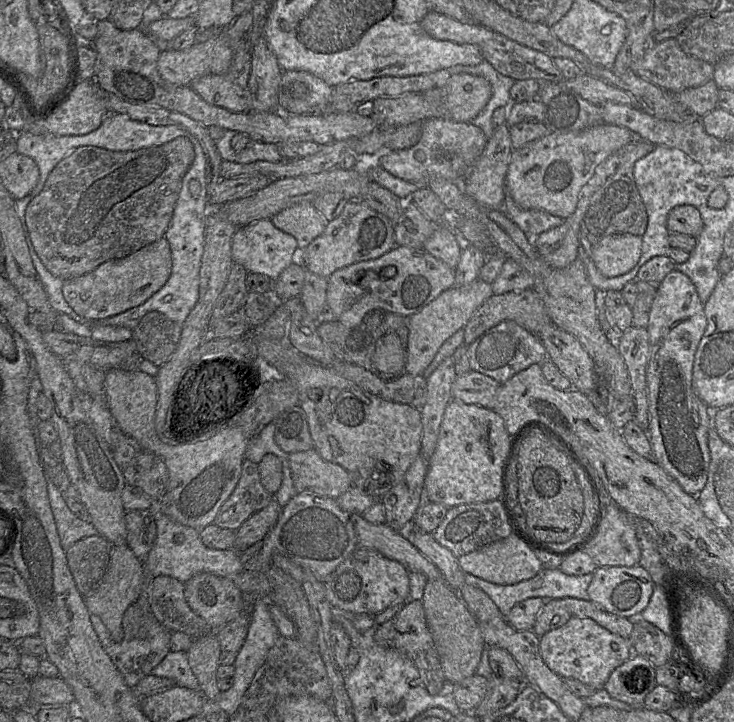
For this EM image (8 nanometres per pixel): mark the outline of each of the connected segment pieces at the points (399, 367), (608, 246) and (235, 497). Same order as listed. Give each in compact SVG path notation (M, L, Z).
M390 333L377 340L372 363L382 379L396 378L404 373L405 361L406 350L397 334Z
M612 234L602 238L592 250L592 259L600 273L616 277L630 271L639 261L642 236Z
M244 459L237 485L220 507L212 524L236 531L273 498L261 484L257 464Z

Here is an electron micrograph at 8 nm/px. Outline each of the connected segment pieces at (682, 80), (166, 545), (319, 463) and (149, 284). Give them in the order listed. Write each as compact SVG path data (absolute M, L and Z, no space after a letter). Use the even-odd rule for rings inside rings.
M675 38L652 44L646 48L643 56L631 66L631 70L638 76L671 94L698 87L713 80L714 69L715 65L686 54Z
M153 500L153 505L148 510L154 516L157 536L150 552L143 560L146 575L150 577L170 576L185 583L198 573L207 572L219 576L233 576L244 571L244 564L238 552L234 549L217 550L207 548L200 538L200 531L182 525L161 512L159 510L159 500ZM175 536L181 537L181 542L175 542Z
M315 449L288 454L288 463L297 494L336 500L351 487L348 472L323 459Z
M162 237L124 258L106 261L84 275L65 280L62 294L68 305L83 320L101 321L146 301L165 284L171 268L170 246Z

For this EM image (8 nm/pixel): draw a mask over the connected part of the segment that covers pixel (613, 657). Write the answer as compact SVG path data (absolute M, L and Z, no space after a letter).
M571 617L563 626L551 630L540 637L540 653L545 664L563 679L573 678L582 683L595 688L604 688L604 684L612 671L628 660L633 654L633 648L629 639L625 639L614 634L606 628L600 626L590 618Z

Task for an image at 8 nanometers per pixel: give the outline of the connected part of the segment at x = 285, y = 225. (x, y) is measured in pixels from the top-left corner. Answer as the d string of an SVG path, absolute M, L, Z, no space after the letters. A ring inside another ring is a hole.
M312 202L292 205L274 215L270 220L275 227L296 239L299 253L324 231L328 222Z

